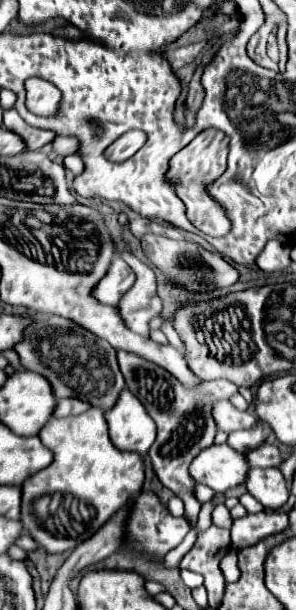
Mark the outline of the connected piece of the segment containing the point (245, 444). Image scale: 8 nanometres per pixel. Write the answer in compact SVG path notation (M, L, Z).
M262 419L256 421L256 425L252 425L250 429L242 429L242 431L234 431L228 437L228 445L234 447L240 453L252 451L256 447L260 447L266 441L266 423Z

